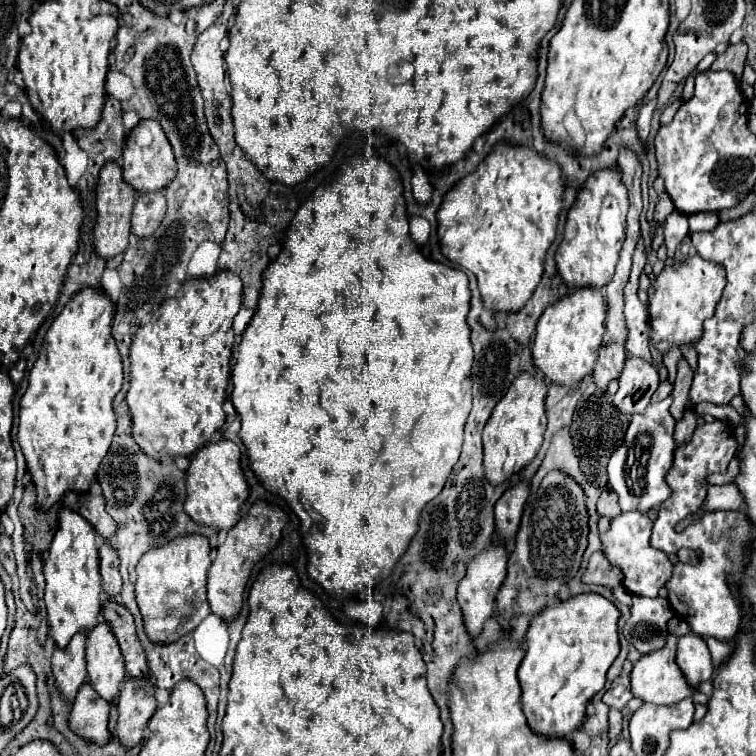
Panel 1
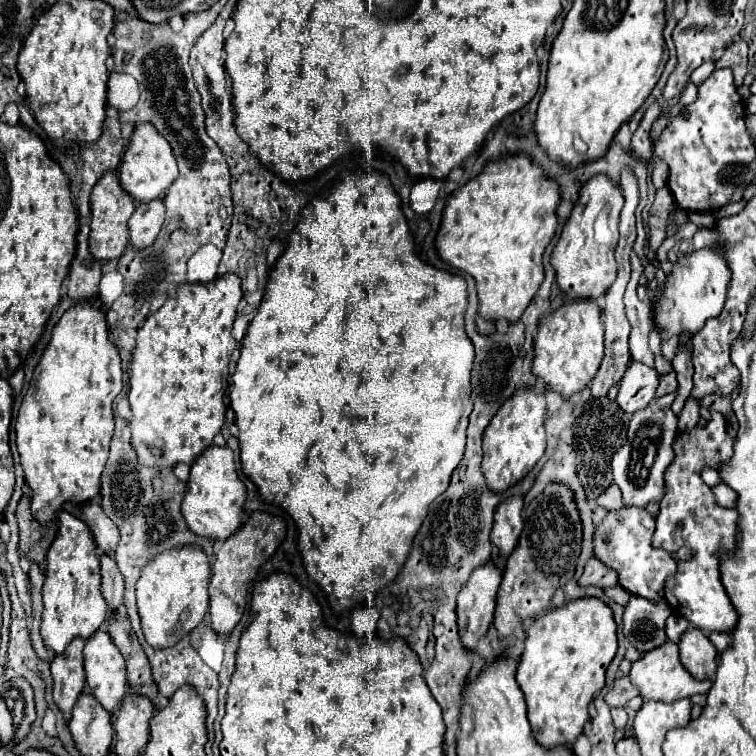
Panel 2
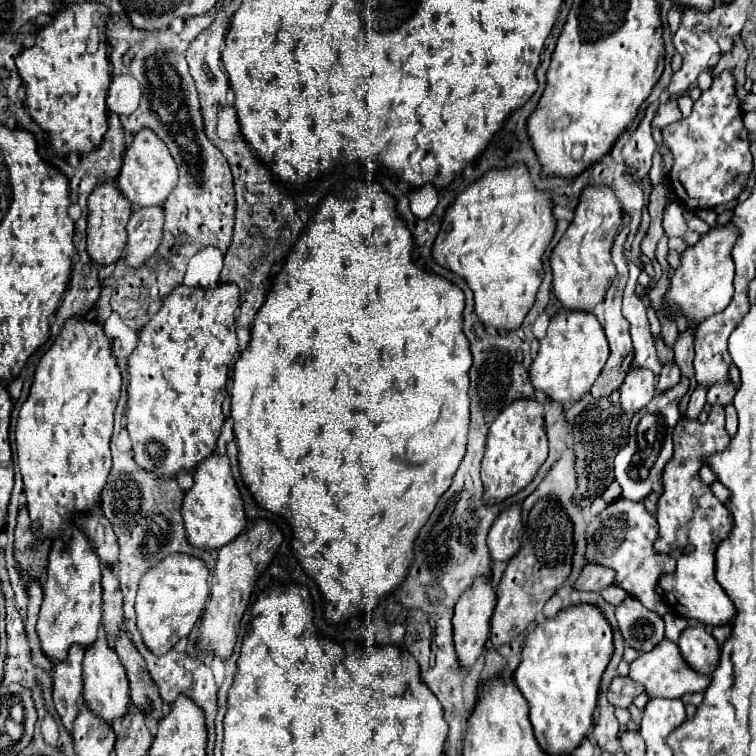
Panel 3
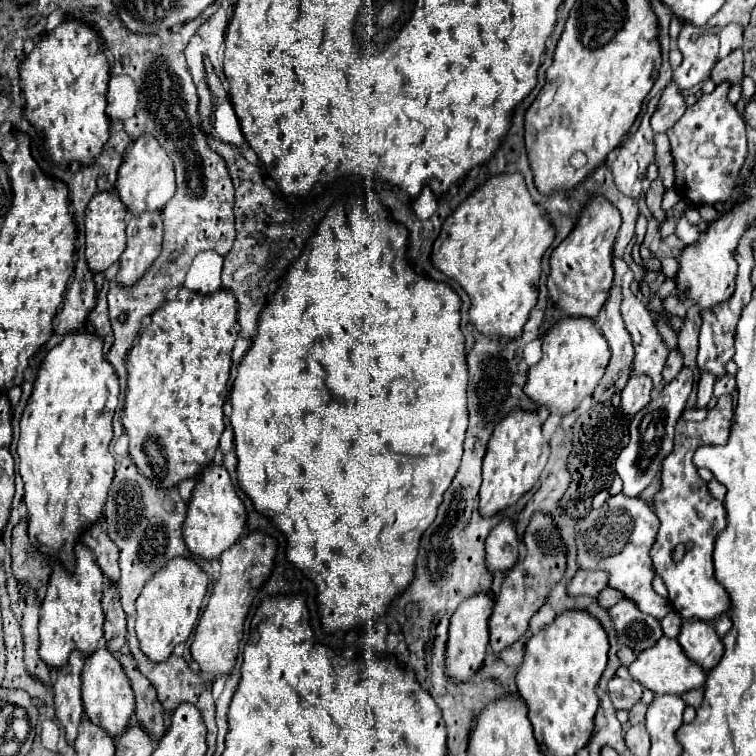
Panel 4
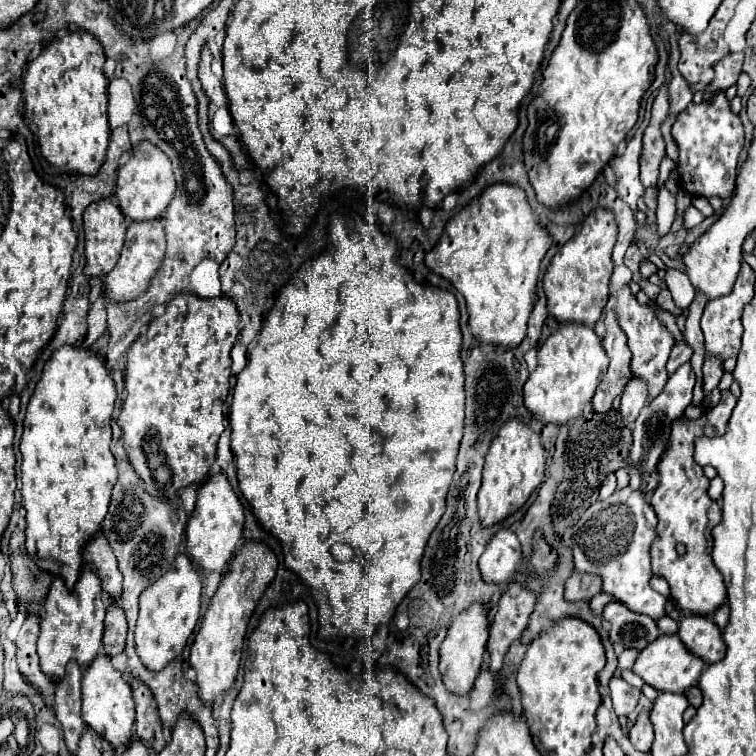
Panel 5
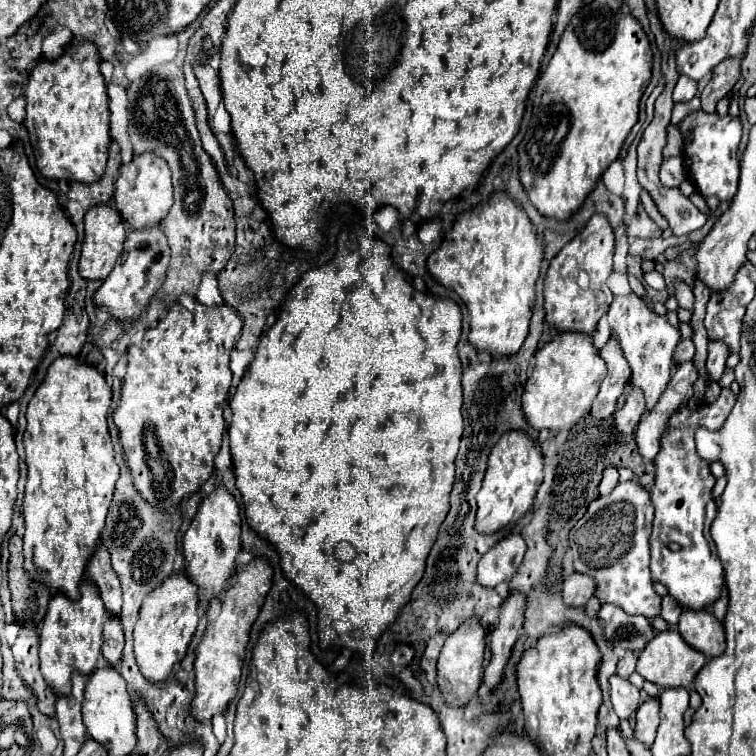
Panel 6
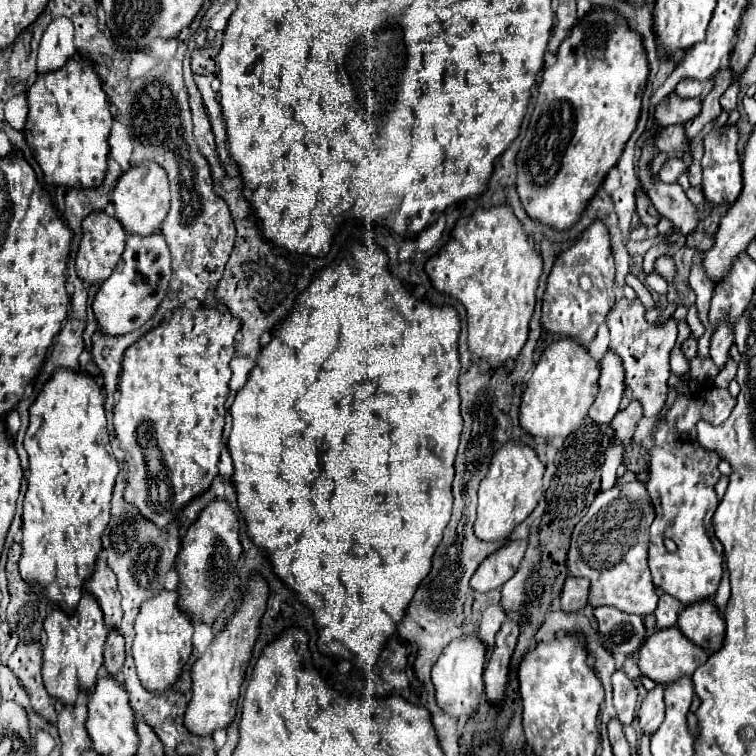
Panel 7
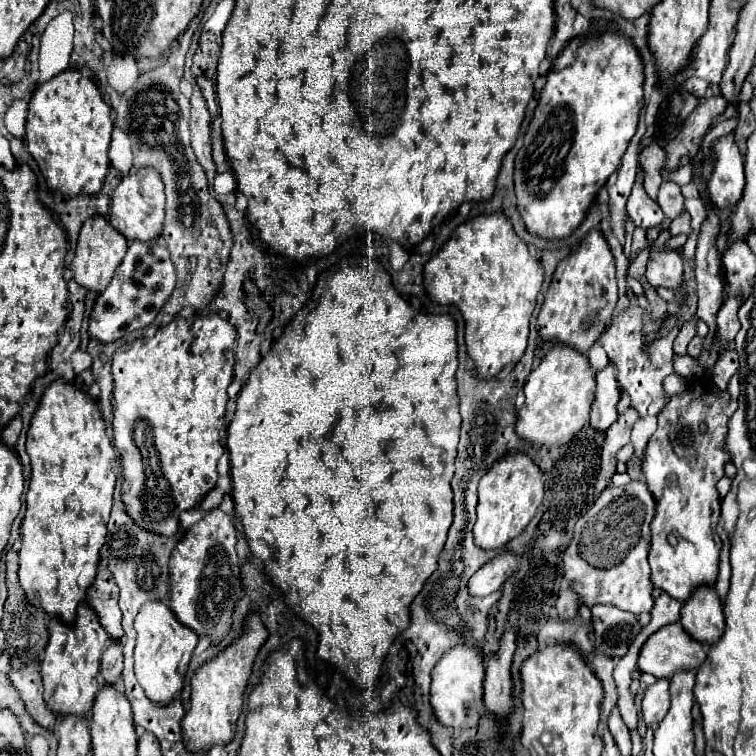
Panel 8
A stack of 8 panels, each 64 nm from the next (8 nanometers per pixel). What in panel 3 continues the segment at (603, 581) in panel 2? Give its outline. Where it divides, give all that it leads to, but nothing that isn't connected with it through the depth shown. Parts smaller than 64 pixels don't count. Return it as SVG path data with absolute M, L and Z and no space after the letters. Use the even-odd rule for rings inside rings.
M586 564L580 578L576 580L574 588L578 590L602 590L614 584L614 570L598 564Z

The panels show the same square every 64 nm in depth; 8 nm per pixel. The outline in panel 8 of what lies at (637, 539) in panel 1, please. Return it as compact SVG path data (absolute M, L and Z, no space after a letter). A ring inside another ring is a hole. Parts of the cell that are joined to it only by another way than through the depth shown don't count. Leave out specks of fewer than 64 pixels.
M644 482L626 486L606 486L594 506L576 522L574 538L562 554L564 578L580 594L586 606L612 604L620 610L642 614L654 606L648 550L650 522L654 518L654 500Z

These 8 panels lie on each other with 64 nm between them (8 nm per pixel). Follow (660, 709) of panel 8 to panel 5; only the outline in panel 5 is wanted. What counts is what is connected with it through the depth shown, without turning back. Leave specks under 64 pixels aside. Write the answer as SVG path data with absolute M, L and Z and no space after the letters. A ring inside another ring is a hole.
M642 710L638 714L634 726L628 732L630 742L640 752L650 752L650 746L652 746L652 740L654 740L654 732L652 732L652 724L650 724L648 716L650 716L650 710Z

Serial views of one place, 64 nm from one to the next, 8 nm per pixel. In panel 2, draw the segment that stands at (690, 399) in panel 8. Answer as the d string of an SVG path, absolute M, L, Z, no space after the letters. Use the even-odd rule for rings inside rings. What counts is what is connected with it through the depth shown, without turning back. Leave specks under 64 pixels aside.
M712 412L712 418L706 422L706 426L696 426L692 432L680 434L674 442L674 454L674 462L664 474L666 494L660 502L660 514L656 516L652 546L670 554L678 552L682 546L688 546L694 552L694 558L688 562L678 560L678 572L664 584L664 598L672 612L692 622L694 628L704 632L732 634L738 624L738 612L722 588L720 562L722 554L734 552L738 544L738 510L720 508L714 502L710 486L706 486L700 478L704 468L720 470L734 454L734 438L728 436L726 418L718 412Z

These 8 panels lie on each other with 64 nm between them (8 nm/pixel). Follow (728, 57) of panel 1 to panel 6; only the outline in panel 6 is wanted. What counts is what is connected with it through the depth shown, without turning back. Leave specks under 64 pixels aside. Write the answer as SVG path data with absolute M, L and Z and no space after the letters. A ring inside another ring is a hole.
M742 56L726 58L726 60L722 60L714 68L712 80L708 82L708 86L700 94L702 110L706 110L706 112L714 112L716 110L718 100L724 98L734 88L734 84L738 82L738 78L740 78L740 64L742 64Z

